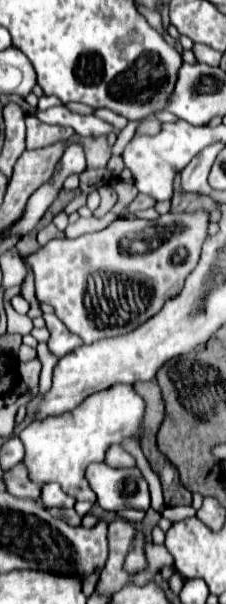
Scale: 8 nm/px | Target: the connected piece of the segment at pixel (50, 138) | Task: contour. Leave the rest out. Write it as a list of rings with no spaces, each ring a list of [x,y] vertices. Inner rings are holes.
[[[26,116],[26,146],[44,148],[60,140],[68,140],[74,134],[72,128],[42,124],[36,116]]]

